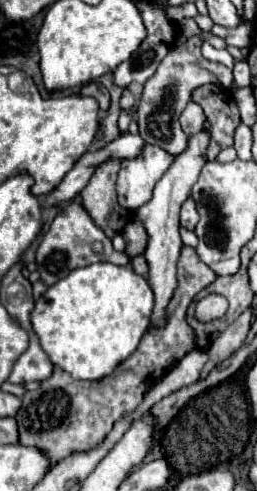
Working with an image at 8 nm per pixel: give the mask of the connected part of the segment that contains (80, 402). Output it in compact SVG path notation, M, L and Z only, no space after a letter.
M189 246L181 250L179 256L179 284L167 308L167 326L161 330L151 328L139 342L137 350L129 360L123 360L109 376L101 380L75 380L65 370L55 368L55 372L41 382L41 386L23 396L23 406L17 412L19 424L19 442L23 446L37 446L49 454L53 464L67 458L73 452L91 450L97 446L113 428L113 424L125 414L133 412L143 394L149 390L149 384L157 382L161 376L171 370L179 358L195 348L195 336L191 326L185 322L185 312L197 292L207 288L217 274L199 260L197 252Z

